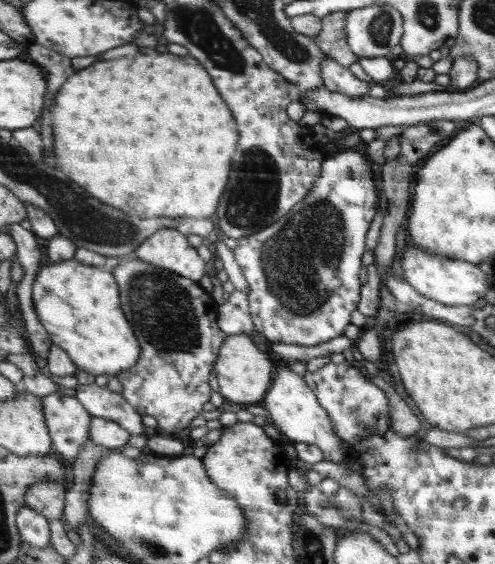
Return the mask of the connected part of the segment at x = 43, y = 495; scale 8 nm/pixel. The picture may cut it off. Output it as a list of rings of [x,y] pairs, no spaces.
[[[43,482],[33,484],[27,490],[27,506],[48,515],[49,519],[60,519],[66,512],[66,500],[68,499],[66,485],[55,482]]]

